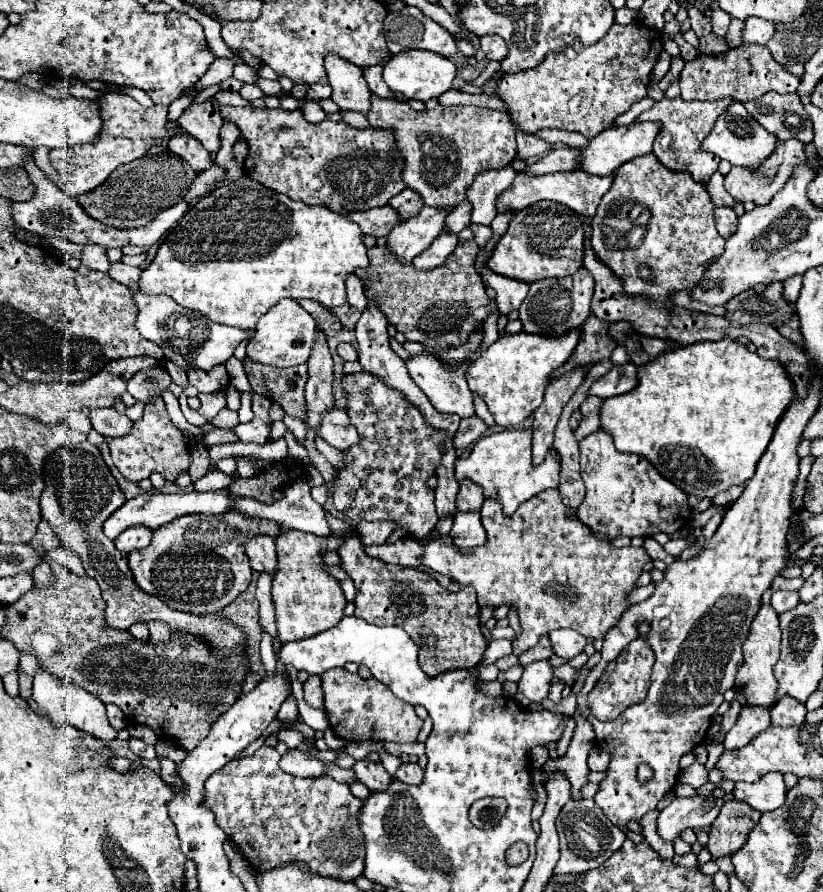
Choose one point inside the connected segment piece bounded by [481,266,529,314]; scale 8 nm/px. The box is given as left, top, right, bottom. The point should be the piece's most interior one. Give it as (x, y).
(510, 293)

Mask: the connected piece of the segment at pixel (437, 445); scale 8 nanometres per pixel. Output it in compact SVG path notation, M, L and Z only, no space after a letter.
M371 372L345 374L341 390L347 398L345 412L361 434L361 442L343 450L343 468L333 468L333 506L355 524L363 520L395 522L397 528L407 530L409 538L419 542L427 540L439 522L435 512L435 490L427 486L427 480L435 476L445 456L441 446L447 440L447 432L431 426L403 392L387 386Z

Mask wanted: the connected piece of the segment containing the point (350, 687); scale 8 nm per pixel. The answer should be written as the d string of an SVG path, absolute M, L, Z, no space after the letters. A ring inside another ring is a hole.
M331 668L323 676L323 692L325 692L325 712L331 728L343 740L381 740L381 742L415 742L423 720L415 714L415 708L393 696L379 680L361 678L359 674L351 674L345 668Z

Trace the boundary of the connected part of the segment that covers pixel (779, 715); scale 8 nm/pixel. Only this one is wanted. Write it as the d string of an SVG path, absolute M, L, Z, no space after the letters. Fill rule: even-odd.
M783 696L771 708L771 724L783 726L783 728L797 726L797 724L805 722L805 714L807 714L807 708L803 702L795 700L793 696Z

